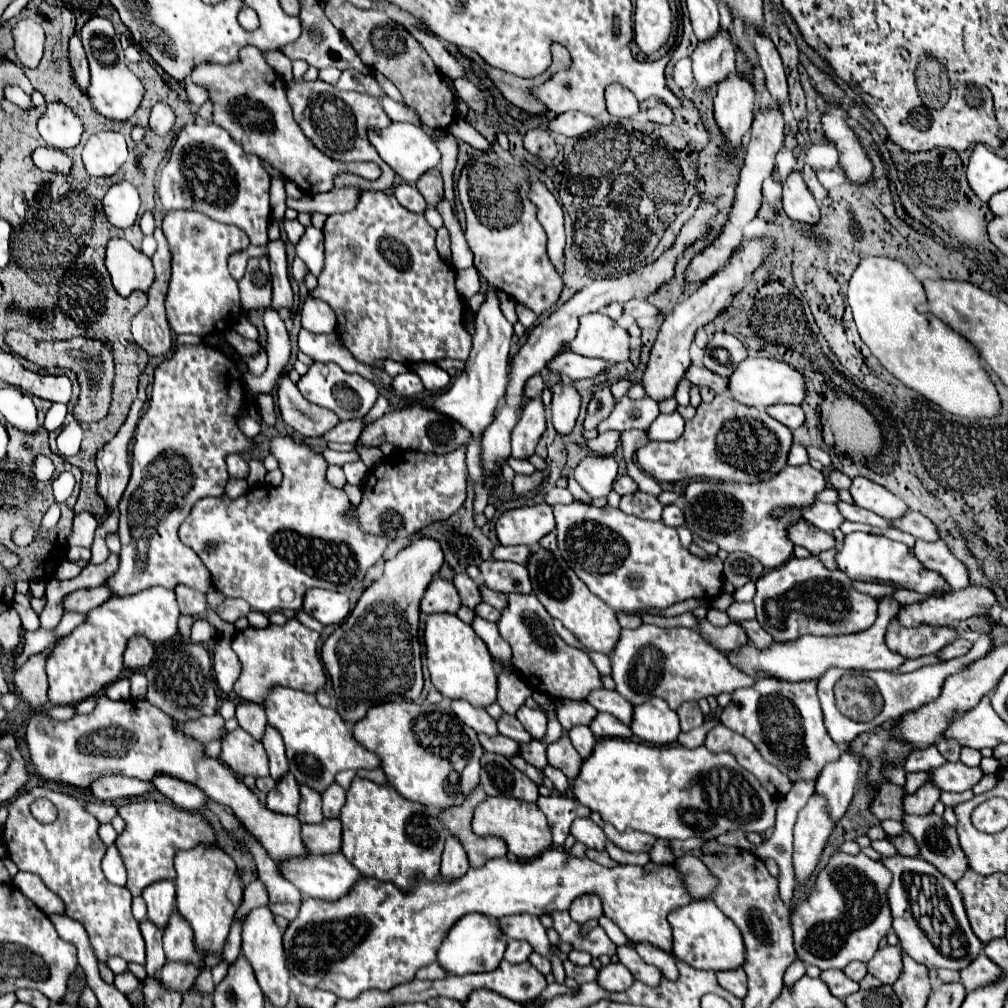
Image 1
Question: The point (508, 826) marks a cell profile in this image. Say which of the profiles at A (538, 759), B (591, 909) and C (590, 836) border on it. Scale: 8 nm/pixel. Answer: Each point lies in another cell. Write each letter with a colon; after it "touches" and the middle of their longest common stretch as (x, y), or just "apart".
A: apart
B: apart
C: apart

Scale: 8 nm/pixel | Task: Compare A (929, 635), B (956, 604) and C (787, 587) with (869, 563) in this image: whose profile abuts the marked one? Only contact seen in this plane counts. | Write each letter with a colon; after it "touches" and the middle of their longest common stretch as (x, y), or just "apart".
A: apart
B: touches (940, 594)
C: touches (846, 574)

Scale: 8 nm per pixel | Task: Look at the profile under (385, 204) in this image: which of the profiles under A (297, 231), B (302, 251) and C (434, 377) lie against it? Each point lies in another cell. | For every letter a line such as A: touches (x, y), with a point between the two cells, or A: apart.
A: apart
B: touches (324, 253)
C: touches (422, 362)

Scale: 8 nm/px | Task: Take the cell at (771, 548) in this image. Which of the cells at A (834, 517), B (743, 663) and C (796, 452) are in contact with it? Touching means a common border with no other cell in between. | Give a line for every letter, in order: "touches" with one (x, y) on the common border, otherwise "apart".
A: touches (806, 505)
B: apart
C: touches (797, 465)

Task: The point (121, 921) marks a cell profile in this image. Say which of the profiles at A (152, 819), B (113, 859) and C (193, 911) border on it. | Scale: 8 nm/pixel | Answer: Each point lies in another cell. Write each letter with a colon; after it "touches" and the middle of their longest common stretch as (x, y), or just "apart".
A: touches (129, 891)
B: touches (105, 874)
C: apart

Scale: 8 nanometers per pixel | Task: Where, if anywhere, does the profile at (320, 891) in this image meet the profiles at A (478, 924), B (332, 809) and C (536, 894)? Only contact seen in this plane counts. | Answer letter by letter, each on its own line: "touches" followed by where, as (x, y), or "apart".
A: apart
B: apart
C: touches (334, 899)

